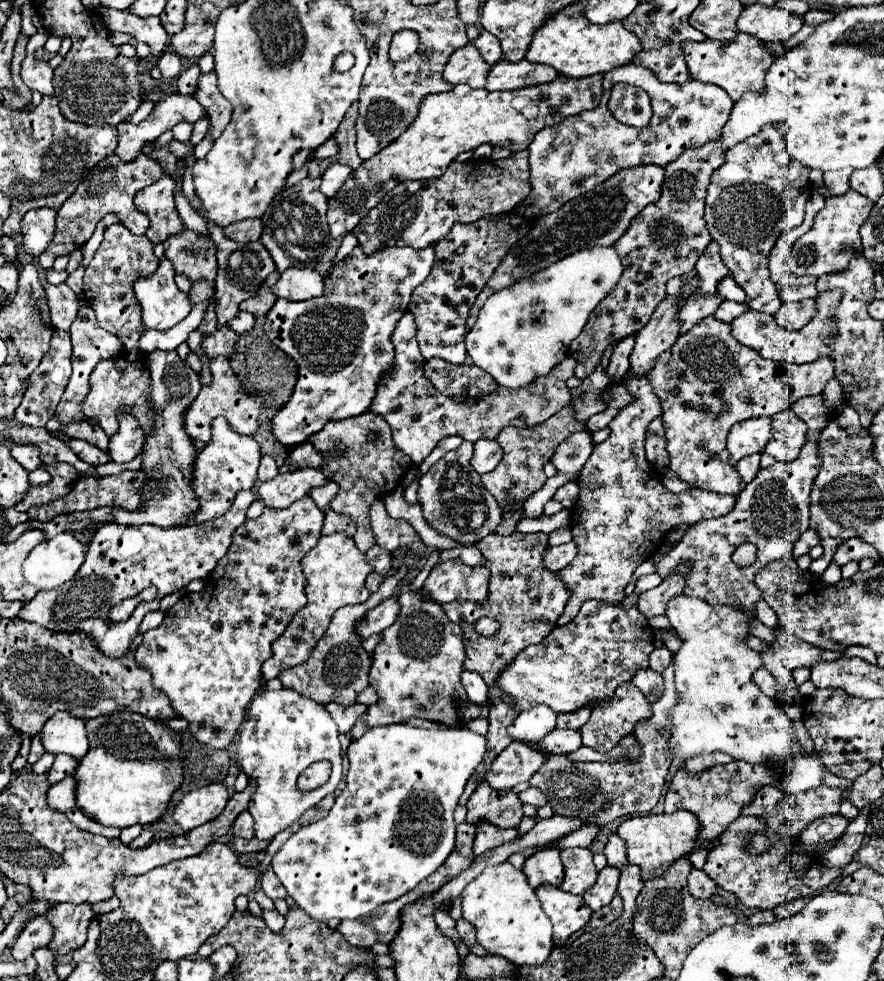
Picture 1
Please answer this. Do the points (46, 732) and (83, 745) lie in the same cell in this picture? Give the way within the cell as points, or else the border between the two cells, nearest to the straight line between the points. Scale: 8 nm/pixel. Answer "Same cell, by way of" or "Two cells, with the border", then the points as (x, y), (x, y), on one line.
Same cell, by way of (48, 730)

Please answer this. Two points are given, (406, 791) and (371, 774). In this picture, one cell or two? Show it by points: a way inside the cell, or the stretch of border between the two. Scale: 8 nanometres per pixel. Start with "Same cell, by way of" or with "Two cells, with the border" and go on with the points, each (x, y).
Same cell, by way of (407, 774), (386, 776)

